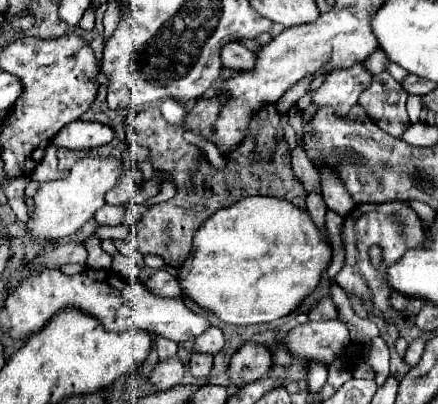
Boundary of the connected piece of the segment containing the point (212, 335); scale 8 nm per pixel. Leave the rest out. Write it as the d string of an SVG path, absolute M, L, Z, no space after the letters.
M209 326L203 334L199 334L199 336L195 338L193 350L195 350L195 352L203 352L203 354L213 354L213 356L215 356L217 352L223 350L223 344L225 344L223 332L221 332L219 328L215 328L215 326Z

